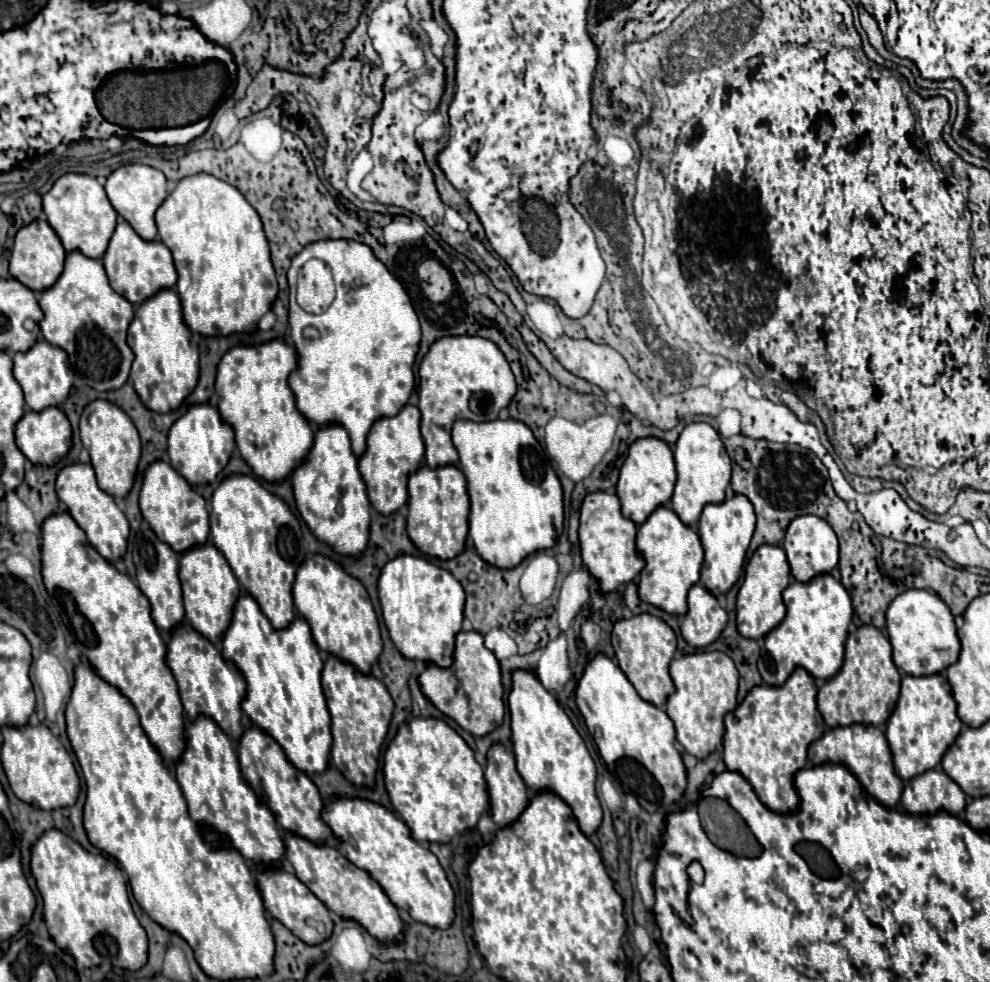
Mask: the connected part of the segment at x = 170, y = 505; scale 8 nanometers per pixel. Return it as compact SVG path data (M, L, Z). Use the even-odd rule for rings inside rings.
M162 460L150 464L144 474L140 490L140 510L144 520L156 532L156 536L164 544L168 544L176 554L182 554L188 548L194 548L196 544L208 542L210 526L208 526L208 510L204 498L170 464Z

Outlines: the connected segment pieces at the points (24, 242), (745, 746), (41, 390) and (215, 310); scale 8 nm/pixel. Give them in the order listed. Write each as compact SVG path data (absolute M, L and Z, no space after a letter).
M34 220L28 226L22 226L14 238L12 246L12 256L10 256L10 274L22 282L26 288L34 292L44 292L48 290L64 270L64 256L66 250L52 230L52 226L46 220Z
M796 668L784 686L756 686L744 702L724 718L724 762L730 772L744 776L760 802L774 812L788 814L800 804L794 774L806 764L808 746L824 734L824 720L816 708L816 684L804 670Z
M40 338L28 352L14 354L14 378L24 390L26 406L34 412L40 412L50 406L60 406L68 398L74 382L74 372L68 364L68 354L60 352L60 348L52 348L52 344Z
M210 174L180 180L156 212L158 238L174 256L186 326L202 336L252 332L278 294L270 248L258 212L228 182Z

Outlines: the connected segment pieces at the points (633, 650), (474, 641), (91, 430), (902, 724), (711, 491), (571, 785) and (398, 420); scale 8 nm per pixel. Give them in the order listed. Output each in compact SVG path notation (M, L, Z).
M650 614L624 618L614 624L612 646L614 646L620 670L626 674L626 678L636 688L636 692L646 702L662 708L668 696L674 692L674 684L668 672L668 666L676 652L676 634L672 632L672 628L660 618L650 616Z
M460 632L456 636L454 664L450 668L426 664L426 670L418 676L418 682L424 696L442 714L474 736L486 736L504 722L504 686L500 662L496 660L494 652L484 646L484 638L478 632Z
M96 400L88 404L82 412L80 438L90 454L92 468L98 478L98 486L114 498L126 498L134 484L138 462L140 462L140 436L132 420L128 420L128 414L120 412L120 408L108 404L106 400Z
M942 674L906 676L894 714L886 724L886 738L894 756L894 770L902 780L910 780L920 772L932 770L940 764L944 752L960 734L962 722L956 714L952 688Z
M706 422L688 424L674 448L678 482L674 488L674 496L670 500L672 510L686 526L696 526L706 504L722 504L726 498L726 486L730 484L732 462L730 456L718 436L718 432Z
M516 672L516 676L512 676L512 692L508 696L508 706L512 718L512 750L516 756L518 772L524 778L526 786L532 792L552 792L560 796L572 808L580 830L586 836L592 836L602 824L602 808L596 796L596 764L586 750L584 740L572 726L570 718L564 714L558 700L540 684L540 680L532 672Z
M404 406L396 416L380 418L372 426L368 434L368 448L358 462L372 506L380 514L392 514L400 506L404 506L408 500L408 478L422 464L424 464L424 440L420 436L420 410L416 406Z

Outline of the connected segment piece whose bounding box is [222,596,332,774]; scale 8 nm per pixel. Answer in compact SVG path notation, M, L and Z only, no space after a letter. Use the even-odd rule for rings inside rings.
M240 596L232 624L222 638L222 656L234 662L246 680L242 710L252 726L270 734L296 770L304 774L324 772L332 744L330 716L320 684L324 660L306 620L296 618L288 628L276 630L252 596Z

